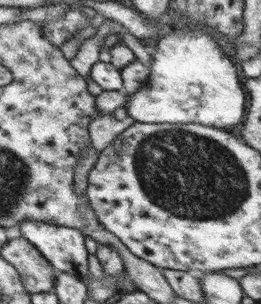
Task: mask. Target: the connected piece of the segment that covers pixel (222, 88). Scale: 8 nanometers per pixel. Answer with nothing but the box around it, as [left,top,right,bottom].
[127,28,245,130]

